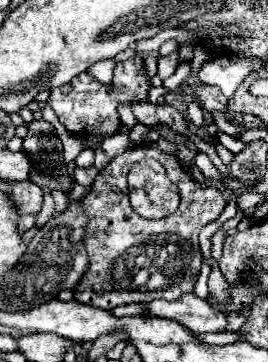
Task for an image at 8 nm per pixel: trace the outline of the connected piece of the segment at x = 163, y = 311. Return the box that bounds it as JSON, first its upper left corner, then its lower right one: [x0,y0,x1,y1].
[143,294,227,334]

